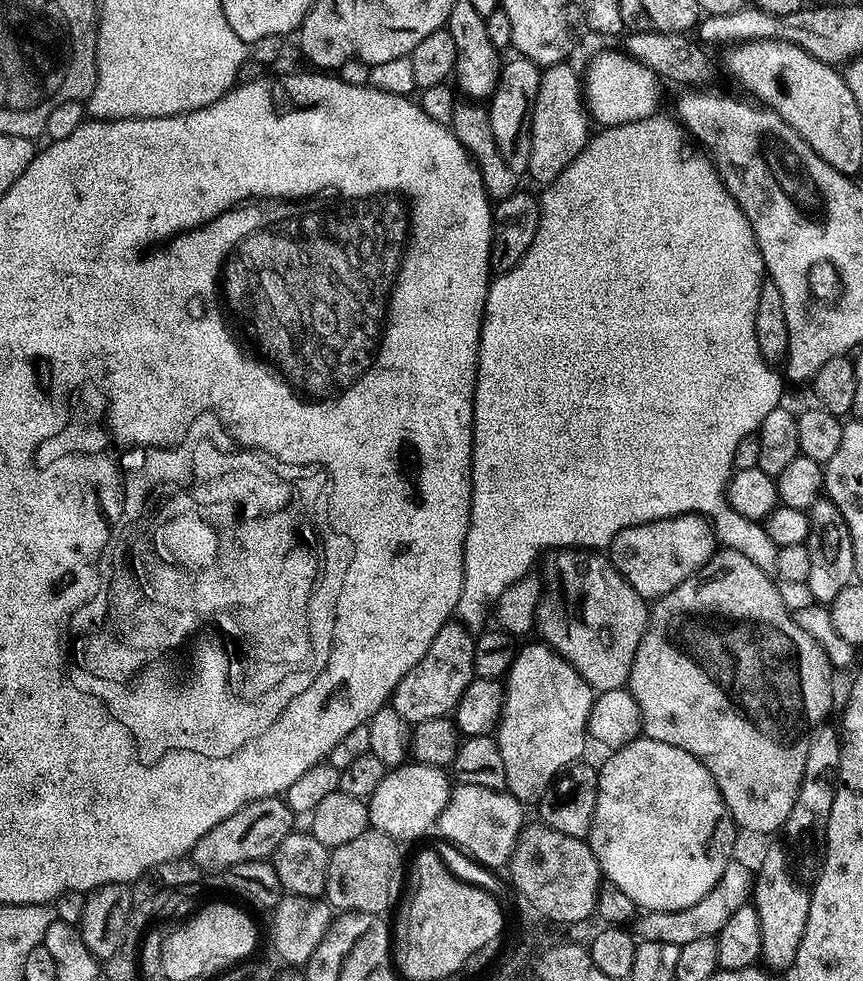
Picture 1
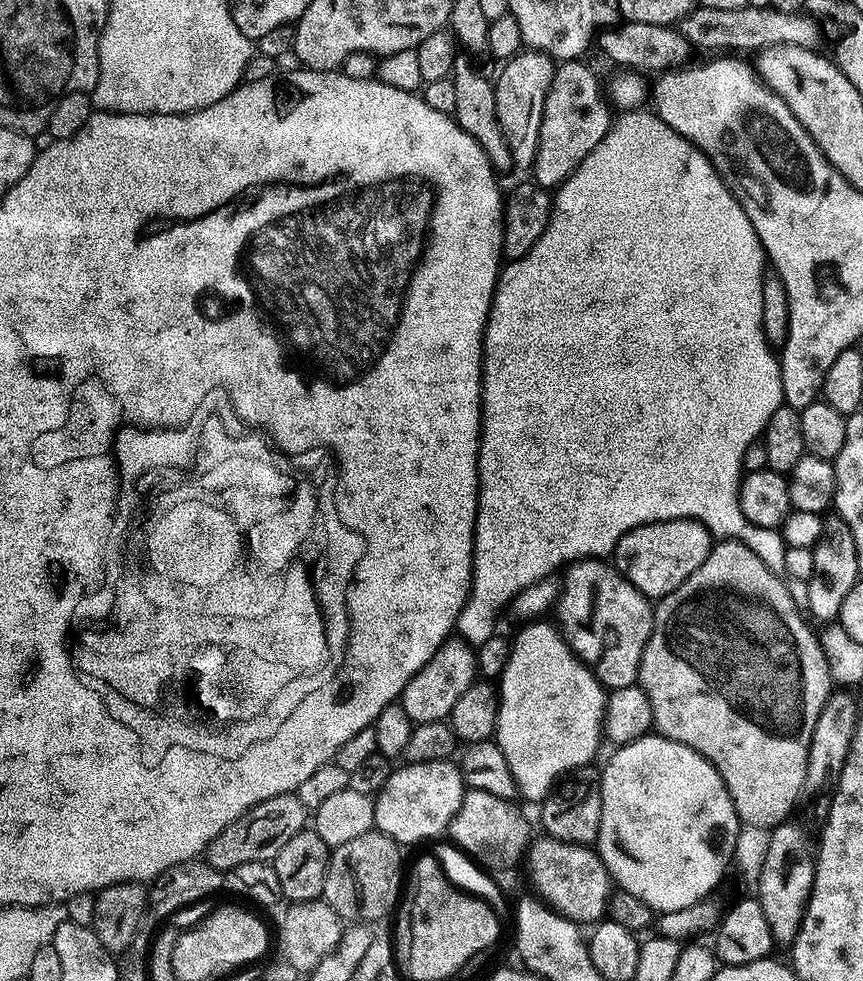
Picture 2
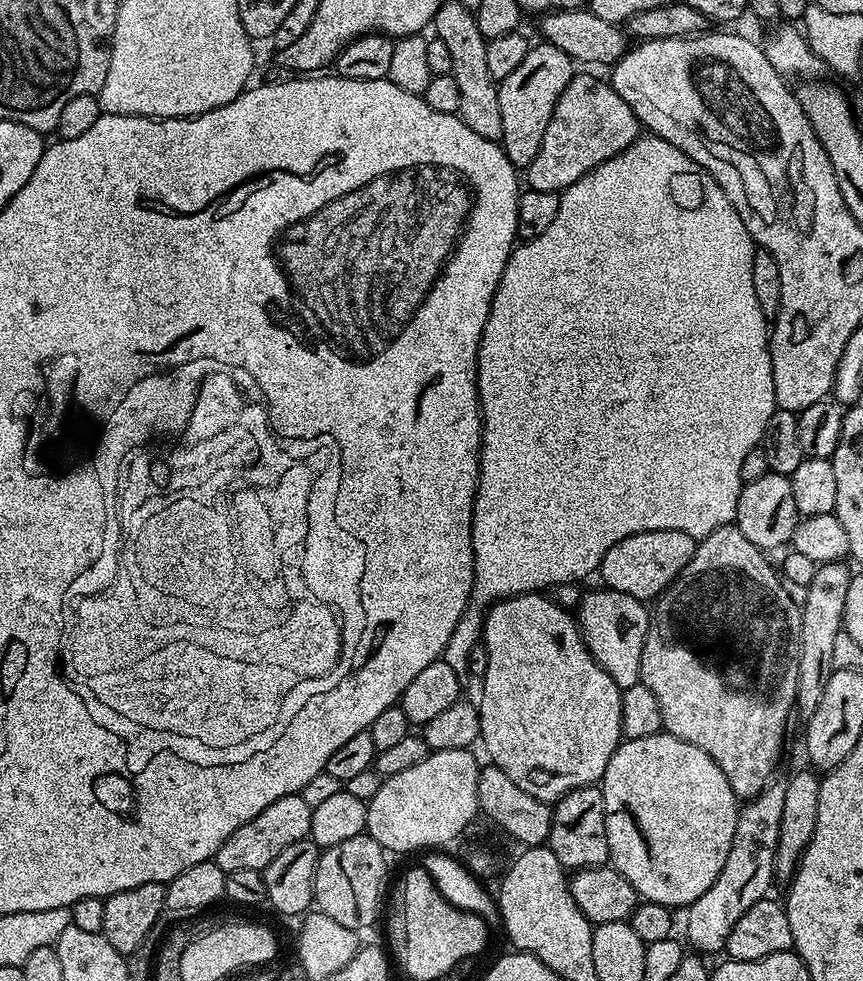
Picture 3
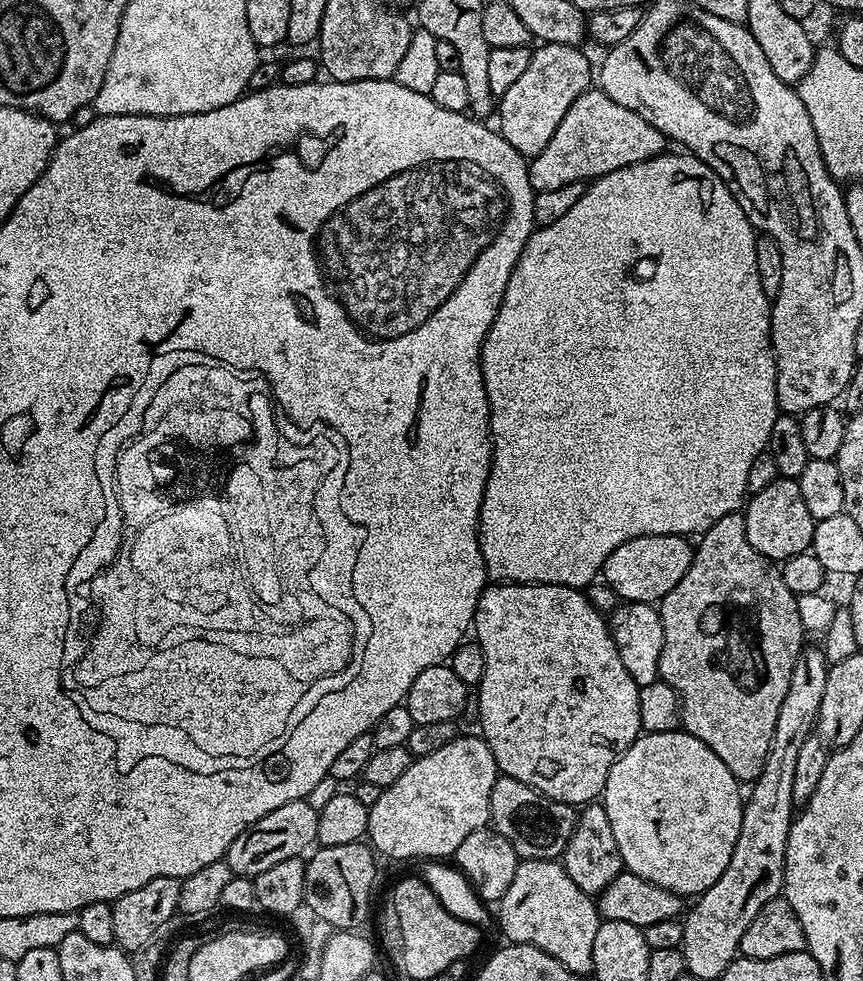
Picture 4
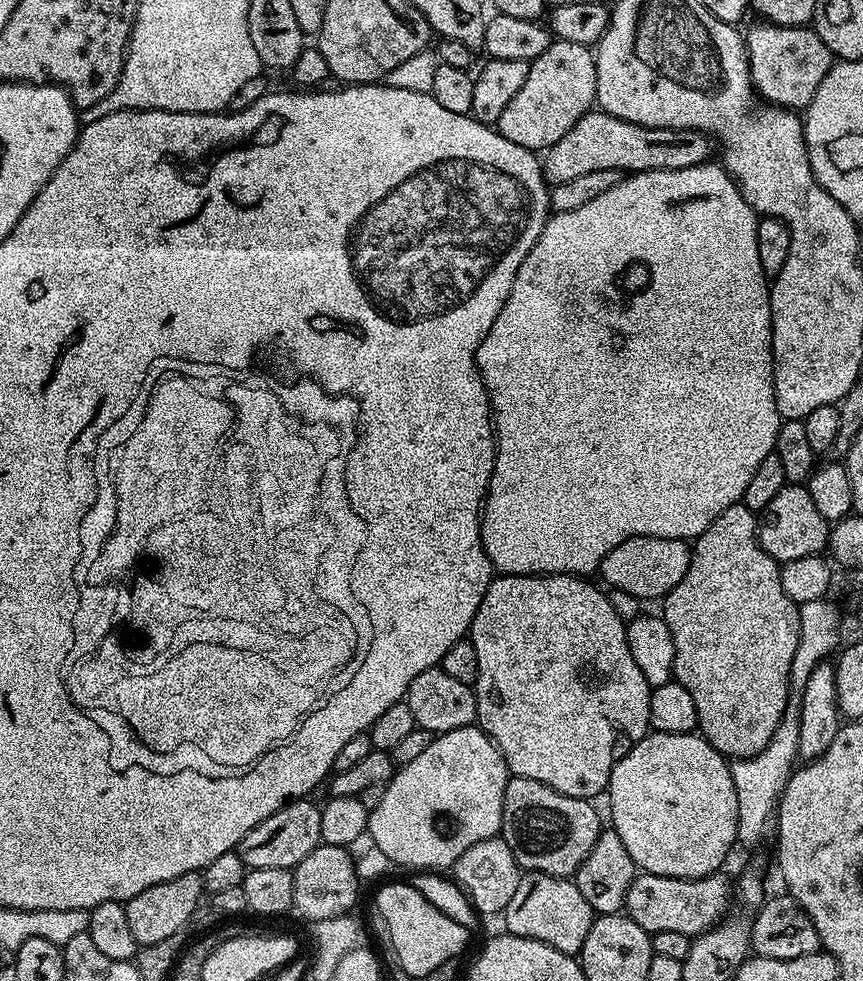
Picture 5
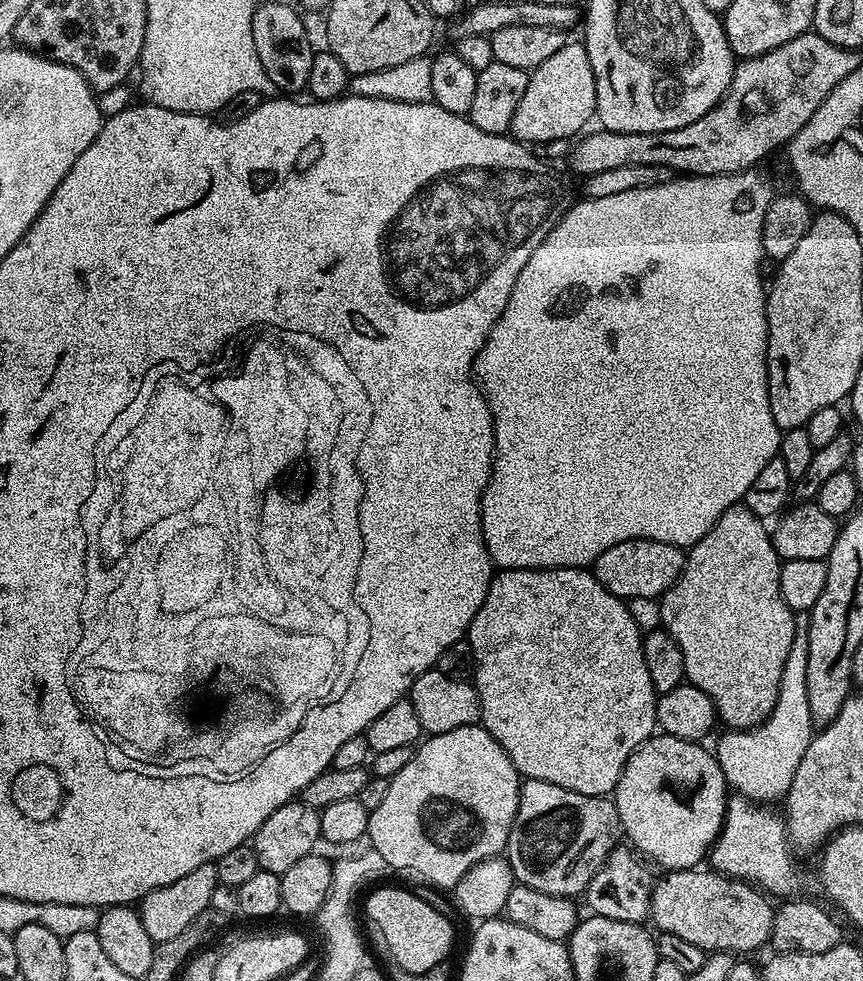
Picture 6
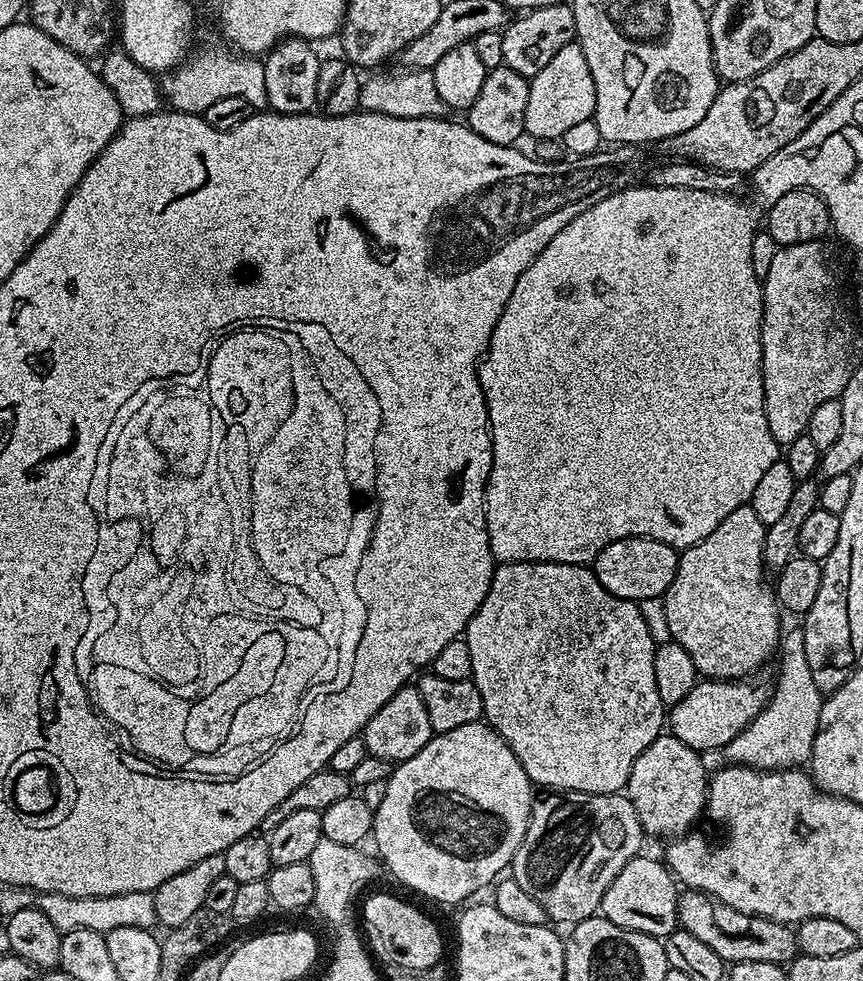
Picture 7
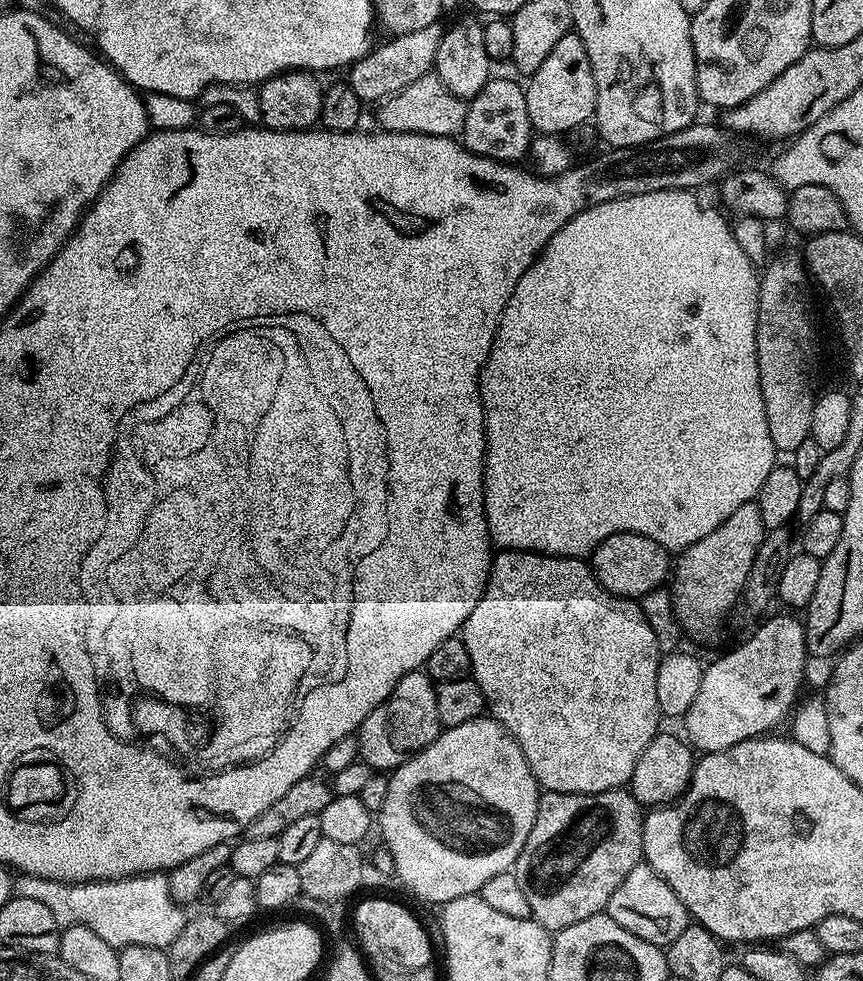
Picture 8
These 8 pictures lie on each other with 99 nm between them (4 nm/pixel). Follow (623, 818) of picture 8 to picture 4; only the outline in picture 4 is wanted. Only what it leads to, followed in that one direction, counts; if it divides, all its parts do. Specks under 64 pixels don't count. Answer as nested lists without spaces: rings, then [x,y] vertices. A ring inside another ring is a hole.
[[[503,774],[497,775],[494,790],[490,790],[490,824],[500,832],[503,838],[513,846],[520,858],[525,860],[554,860],[563,857],[566,846],[570,842],[570,834],[574,834],[574,826],[578,815],[577,809],[560,800],[552,800],[538,790],[526,786],[526,782],[518,782],[518,778],[510,778]]]

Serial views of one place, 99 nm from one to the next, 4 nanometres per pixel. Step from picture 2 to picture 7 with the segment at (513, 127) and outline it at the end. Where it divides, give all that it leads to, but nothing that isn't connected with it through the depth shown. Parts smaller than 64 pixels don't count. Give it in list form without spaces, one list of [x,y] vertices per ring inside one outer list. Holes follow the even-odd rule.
[[[575,42],[562,46],[551,62],[531,77],[528,89],[530,98],[526,98],[524,131],[536,140],[556,140],[574,131],[579,124],[587,120],[589,123],[596,115],[594,74],[590,74],[586,54],[582,54],[579,44]]]

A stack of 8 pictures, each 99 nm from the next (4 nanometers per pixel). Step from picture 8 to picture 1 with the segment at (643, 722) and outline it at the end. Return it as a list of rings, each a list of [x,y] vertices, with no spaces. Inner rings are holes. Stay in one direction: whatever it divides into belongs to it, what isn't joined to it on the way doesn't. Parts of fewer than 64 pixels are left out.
[[[543,642],[519,649],[506,675],[504,714],[494,739],[506,766],[506,788],[514,798],[539,801],[540,795],[584,752],[594,690],[554,649]]]

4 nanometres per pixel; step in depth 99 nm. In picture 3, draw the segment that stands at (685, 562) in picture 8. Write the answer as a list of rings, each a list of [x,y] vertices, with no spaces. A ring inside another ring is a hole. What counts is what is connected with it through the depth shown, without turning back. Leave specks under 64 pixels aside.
[[[735,523],[722,526],[714,530],[708,536],[703,537],[697,543],[694,550],[694,558],[682,570],[682,574],[673,584],[660,593],[650,612],[648,622],[648,637],[642,646],[642,670],[640,671],[640,683],[645,684],[658,698],[658,708],[662,710],[663,731],[669,732],[674,738],[682,738],[682,742],[690,742],[690,746],[698,746],[698,750],[706,750],[710,758],[726,774],[726,782],[734,790],[738,798],[751,798],[757,796],[764,787],[773,779],[772,771],[780,760],[780,751],[784,748],[784,731],[788,728],[788,719],[794,716],[796,706],[796,691],[798,690],[798,658],[800,649],[800,610],[786,594],[781,584],[782,576],[779,571],[772,569],[772,564],[767,560],[765,553],[742,530],[736,528]]]

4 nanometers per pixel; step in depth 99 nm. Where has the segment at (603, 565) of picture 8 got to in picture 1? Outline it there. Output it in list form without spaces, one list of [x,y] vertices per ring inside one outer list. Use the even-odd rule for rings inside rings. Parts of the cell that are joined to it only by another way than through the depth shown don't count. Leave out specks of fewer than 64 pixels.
[[[685,512],[683,516],[651,520],[649,524],[622,530],[608,545],[606,552],[612,565],[624,575],[630,586],[634,586],[640,597],[646,602],[655,602],[686,582],[686,578],[695,576],[717,548],[712,521],[705,515]]]

